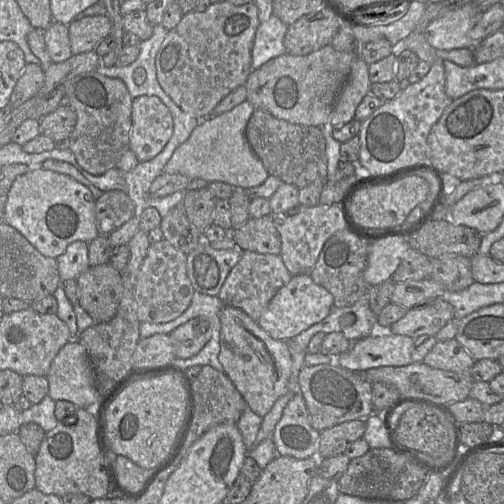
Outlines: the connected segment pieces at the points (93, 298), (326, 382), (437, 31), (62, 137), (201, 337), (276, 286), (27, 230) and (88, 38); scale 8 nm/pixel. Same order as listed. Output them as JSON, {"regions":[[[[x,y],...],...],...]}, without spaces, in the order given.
{"regions":[[[[107,262],[88,267],[76,281],[81,307],[95,323],[109,322],[117,313],[123,292],[121,272]]],[[[338,365],[304,366],[299,373],[298,384],[309,413],[310,424],[319,432],[343,422],[366,419],[374,412],[373,383],[369,383],[360,373],[349,371]]],[[[476,1],[450,9],[427,25],[424,36],[435,49],[469,48],[469,33],[480,20],[481,13]]],[[[59,105],[40,120],[40,134],[61,144],[69,138],[76,121],[76,113],[69,105]]],[[[196,317],[177,327],[170,334],[175,358],[188,359],[197,355],[212,337],[209,320]]],[[[244,251],[241,259],[225,280],[218,297],[224,305],[232,306],[245,312],[257,322],[271,299],[280,288],[288,284],[291,278],[292,275],[280,255]]],[[[35,169],[14,180],[8,192],[3,221],[18,230],[41,254],[57,258],[72,242],[89,243],[99,236],[95,202],[90,190],[70,176]]],[[[107,15],[78,16],[68,24],[72,55],[95,50],[111,30],[112,22]]]]}

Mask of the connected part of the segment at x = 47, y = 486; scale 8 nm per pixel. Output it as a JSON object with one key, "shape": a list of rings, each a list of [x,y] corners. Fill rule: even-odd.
{"shape":[[[78,408],[76,422],[66,426],[62,421],[46,432],[35,455],[36,489],[44,494],[62,497],[69,493],[82,493],[93,499],[106,498],[108,479],[104,462],[95,438],[95,420],[89,409]]]}

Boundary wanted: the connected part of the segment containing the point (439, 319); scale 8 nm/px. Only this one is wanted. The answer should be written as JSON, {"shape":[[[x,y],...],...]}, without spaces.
{"shape":[[[441,297],[411,309],[389,327],[389,332],[416,339],[421,335],[435,336],[452,318],[454,308]]]}

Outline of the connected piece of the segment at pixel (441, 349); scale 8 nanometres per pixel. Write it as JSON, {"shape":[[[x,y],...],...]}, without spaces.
{"shape":[[[455,339],[437,341],[424,357],[423,363],[441,370],[469,373],[475,360]]]}

